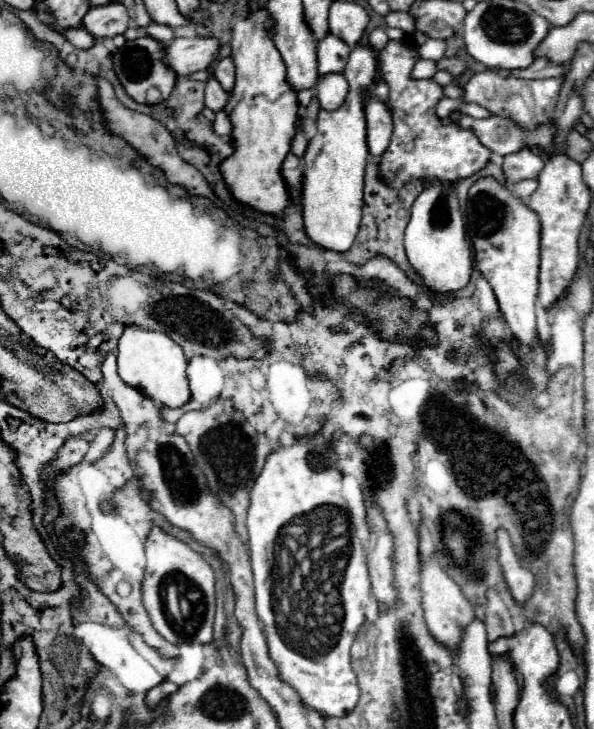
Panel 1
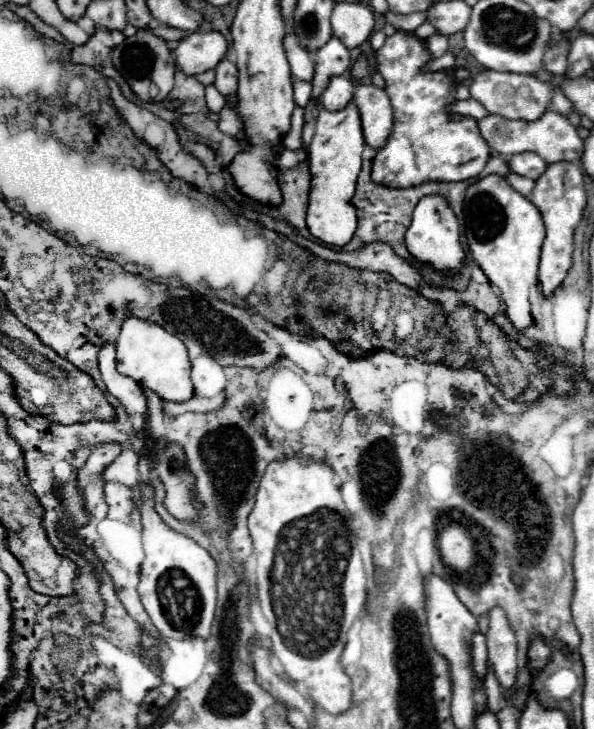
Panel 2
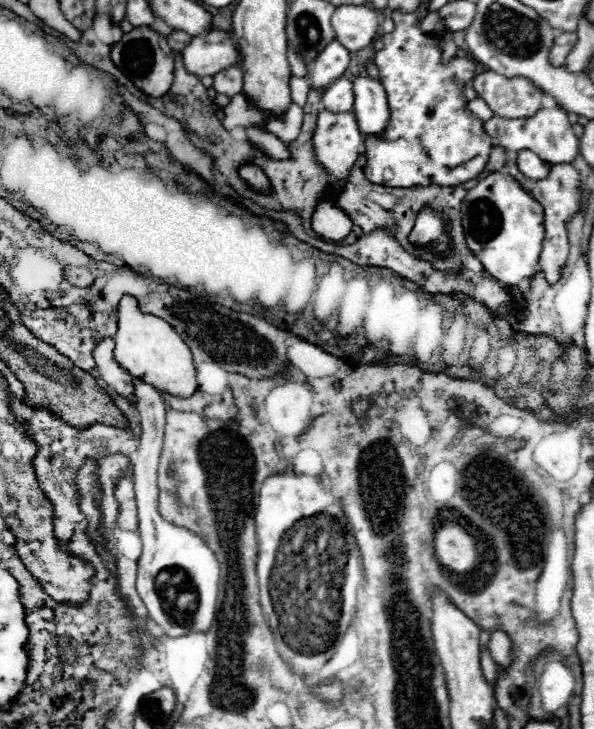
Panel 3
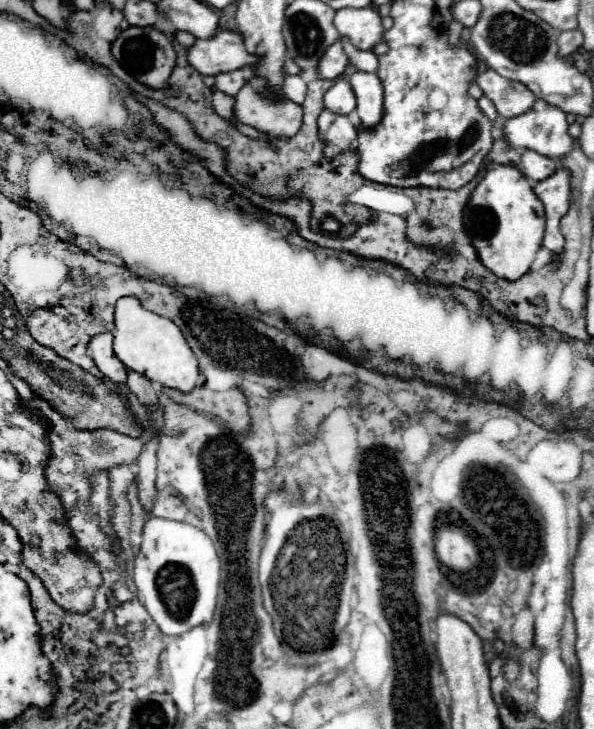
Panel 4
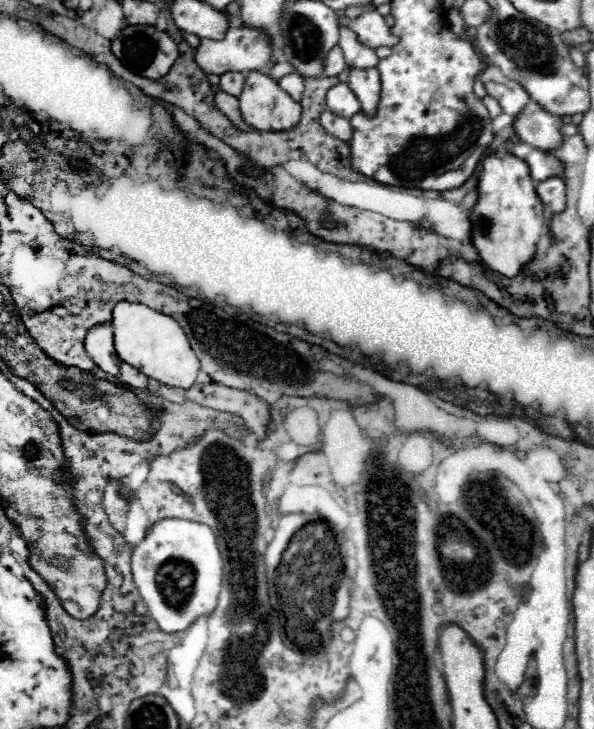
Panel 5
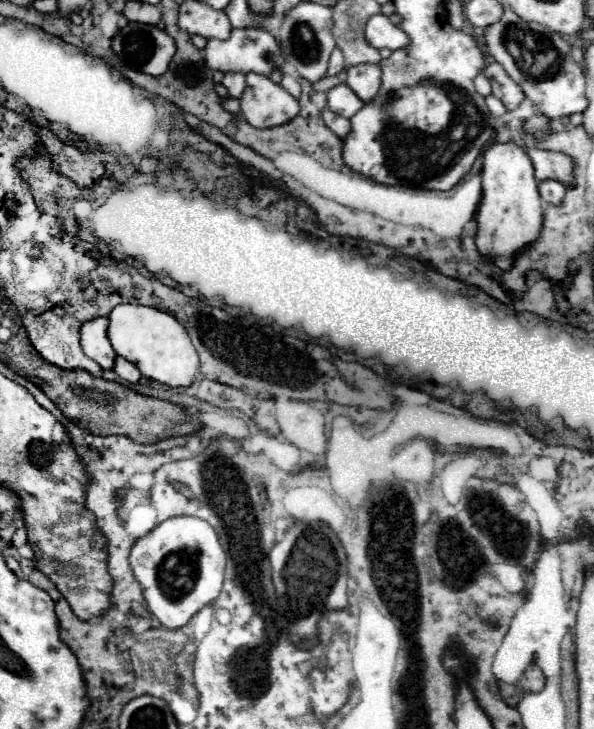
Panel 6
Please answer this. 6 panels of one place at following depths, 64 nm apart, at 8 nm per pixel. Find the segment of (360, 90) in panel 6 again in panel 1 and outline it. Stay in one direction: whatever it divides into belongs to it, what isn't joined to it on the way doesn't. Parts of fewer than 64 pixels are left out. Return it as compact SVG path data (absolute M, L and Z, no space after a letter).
M374 94L366 98L366 128L368 128L368 150L372 156L380 158L388 148L392 136L392 116Z

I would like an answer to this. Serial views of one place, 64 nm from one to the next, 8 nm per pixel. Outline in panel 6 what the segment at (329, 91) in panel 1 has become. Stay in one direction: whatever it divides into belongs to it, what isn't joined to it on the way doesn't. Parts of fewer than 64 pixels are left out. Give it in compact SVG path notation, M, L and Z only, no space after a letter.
M346 84L334 86L334 88L328 92L328 108L330 108L334 114L338 114L338 116L350 118L350 116L356 114L362 106L364 106L362 100L360 100Z

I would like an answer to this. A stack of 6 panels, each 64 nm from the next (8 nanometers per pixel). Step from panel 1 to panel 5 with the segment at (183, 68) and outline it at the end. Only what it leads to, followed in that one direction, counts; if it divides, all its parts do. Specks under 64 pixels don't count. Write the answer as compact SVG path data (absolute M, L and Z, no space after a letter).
M246 26L230 28L222 40L202 40L194 52L194 58L200 70L204 70L206 74L218 74L218 76L230 70L238 70L238 72L260 70L272 60L272 56L274 56L274 50L270 40L262 32Z

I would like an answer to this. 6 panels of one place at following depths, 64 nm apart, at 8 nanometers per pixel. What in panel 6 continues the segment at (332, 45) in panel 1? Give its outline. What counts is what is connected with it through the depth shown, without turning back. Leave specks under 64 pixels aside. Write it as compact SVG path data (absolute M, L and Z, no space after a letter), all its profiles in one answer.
M336 48L330 56L330 64L328 64L328 76L334 76L338 72L342 72L346 66L344 66L344 56L340 54L340 50Z

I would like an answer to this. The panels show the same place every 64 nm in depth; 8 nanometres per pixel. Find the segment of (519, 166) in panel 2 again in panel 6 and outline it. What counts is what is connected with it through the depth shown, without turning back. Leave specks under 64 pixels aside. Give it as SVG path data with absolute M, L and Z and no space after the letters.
M528 148L528 156L534 164L536 180L560 180L562 184L568 184L568 186L574 184L572 160L566 154L540 150L540 148Z

